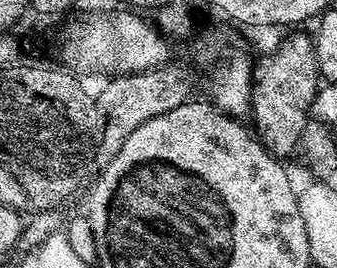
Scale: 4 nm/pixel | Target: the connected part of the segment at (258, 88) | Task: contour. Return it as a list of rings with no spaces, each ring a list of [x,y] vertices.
[[[299,30],[292,32],[295,33],[276,46],[272,56],[254,65],[251,86],[250,115],[255,116],[254,131],[263,147],[279,158],[298,149],[312,104],[321,87],[314,39],[310,35],[302,36]]]

